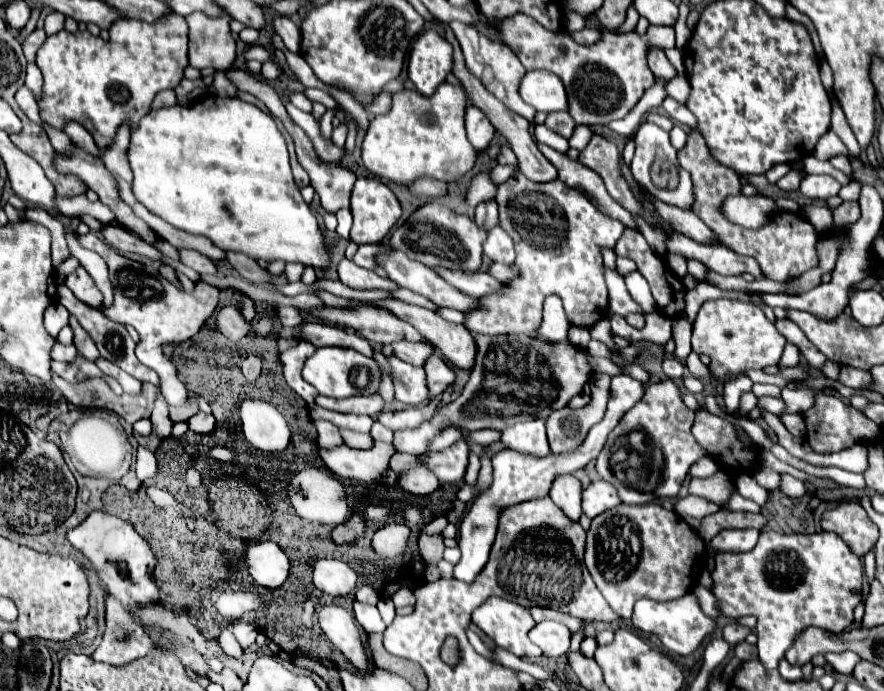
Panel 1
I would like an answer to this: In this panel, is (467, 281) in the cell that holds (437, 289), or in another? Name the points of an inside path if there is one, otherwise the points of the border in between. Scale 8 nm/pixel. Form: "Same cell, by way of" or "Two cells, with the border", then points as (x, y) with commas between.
Two cells, with the border (432, 267), (435, 274), (438, 274), (452, 287), (462, 291), (463, 294), (470, 295), (471, 298), (478, 299)

